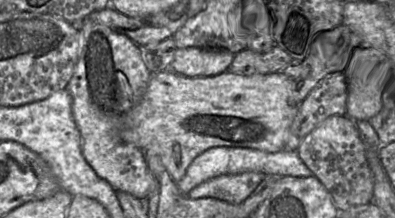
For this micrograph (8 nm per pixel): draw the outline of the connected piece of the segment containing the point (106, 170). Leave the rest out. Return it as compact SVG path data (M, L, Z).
M85 20L77 26L81 36L81 46L75 70L65 89L72 98L72 114L81 135L81 151L86 162L95 173L107 181L115 191L123 191L140 200L147 199L151 192L151 175L144 152L138 147L123 142L120 138L122 120L141 100L150 79L139 46L127 36L110 28Z

